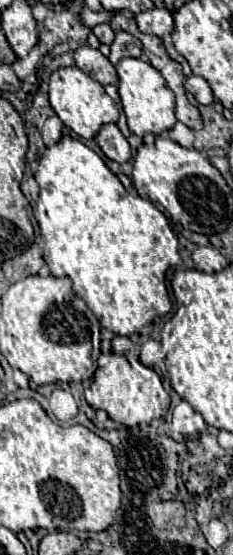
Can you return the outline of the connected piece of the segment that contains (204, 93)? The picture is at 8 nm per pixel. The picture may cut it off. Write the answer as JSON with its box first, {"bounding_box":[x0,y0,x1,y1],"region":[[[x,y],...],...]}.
{"bounding_box":[184,75,214,105],"region":[[[192,75],[184,81],[184,87],[188,93],[194,95],[194,99],[200,103],[200,105],[210,105],[214,101],[214,95],[212,95],[212,89],[208,85],[206,79],[198,77],[198,75]]]}

